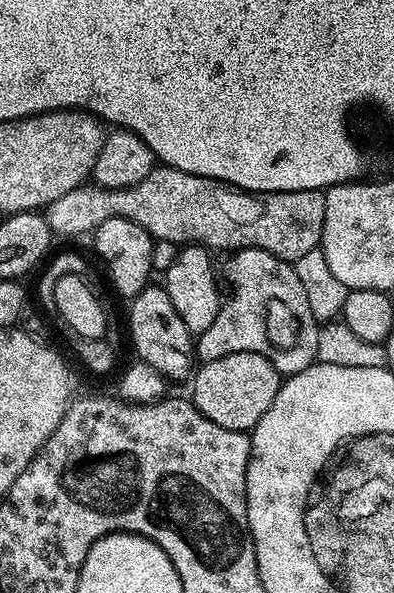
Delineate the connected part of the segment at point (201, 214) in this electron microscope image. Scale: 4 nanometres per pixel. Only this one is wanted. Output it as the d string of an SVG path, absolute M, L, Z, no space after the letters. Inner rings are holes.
M159 165L143 182L123 190L109 190L97 184L80 185L45 207L44 217L55 235L89 235L104 220L127 218L143 226L151 238L160 242L197 244L211 252L263 250L293 264L304 252L319 249L325 207L326 195L320 190L256 194L215 178L201 178Z

